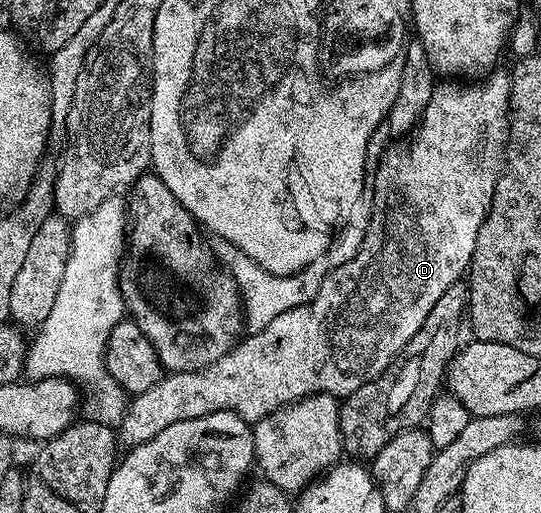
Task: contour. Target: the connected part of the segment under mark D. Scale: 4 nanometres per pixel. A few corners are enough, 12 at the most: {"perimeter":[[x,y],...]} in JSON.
{"perimeter":[[510,75],[442,80],[308,304],[133,395],[123,447],[373,382],[469,271]]}

